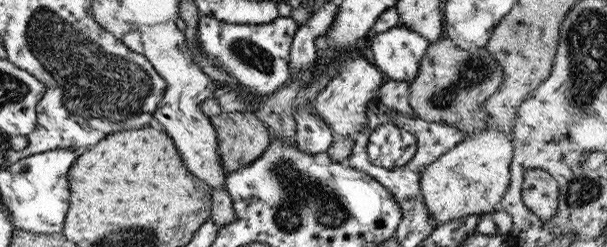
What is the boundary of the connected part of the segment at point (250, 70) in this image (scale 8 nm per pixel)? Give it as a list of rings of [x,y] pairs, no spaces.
[[[203,16],[199,20],[198,40],[201,48],[214,62],[231,75],[232,84],[239,86],[251,100],[271,96],[279,86],[290,80],[289,55],[297,23],[290,17],[275,18],[264,24],[219,22]]]

